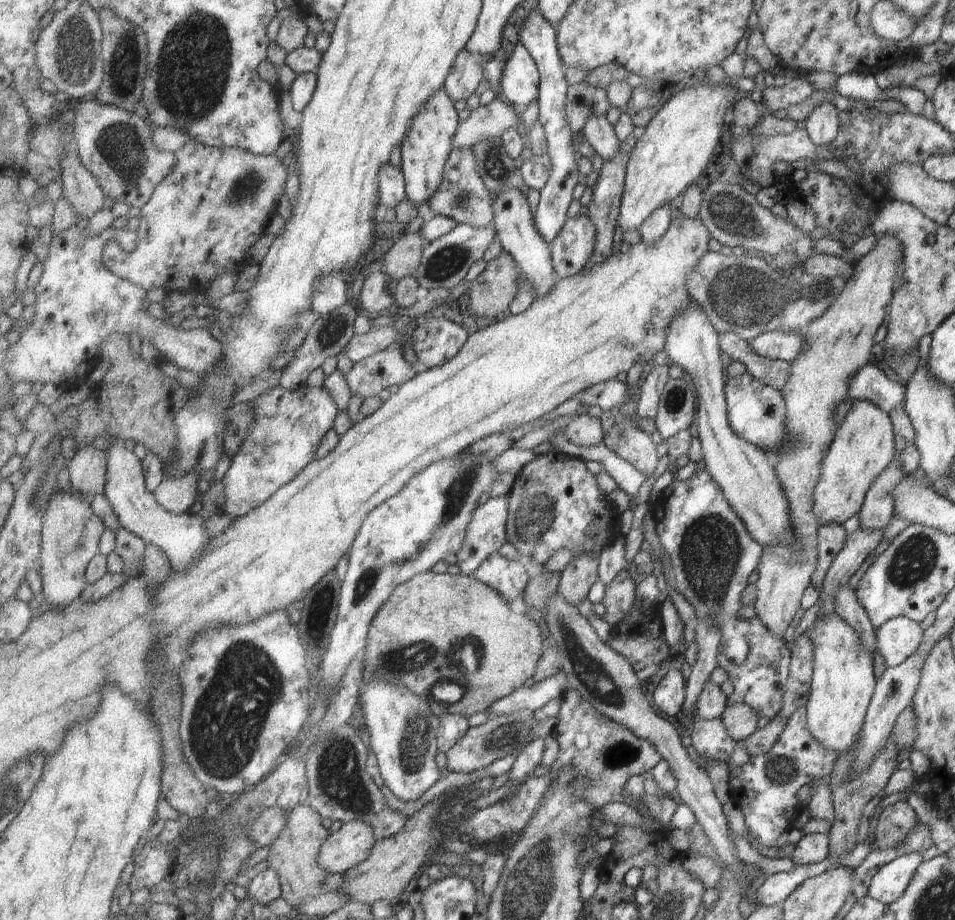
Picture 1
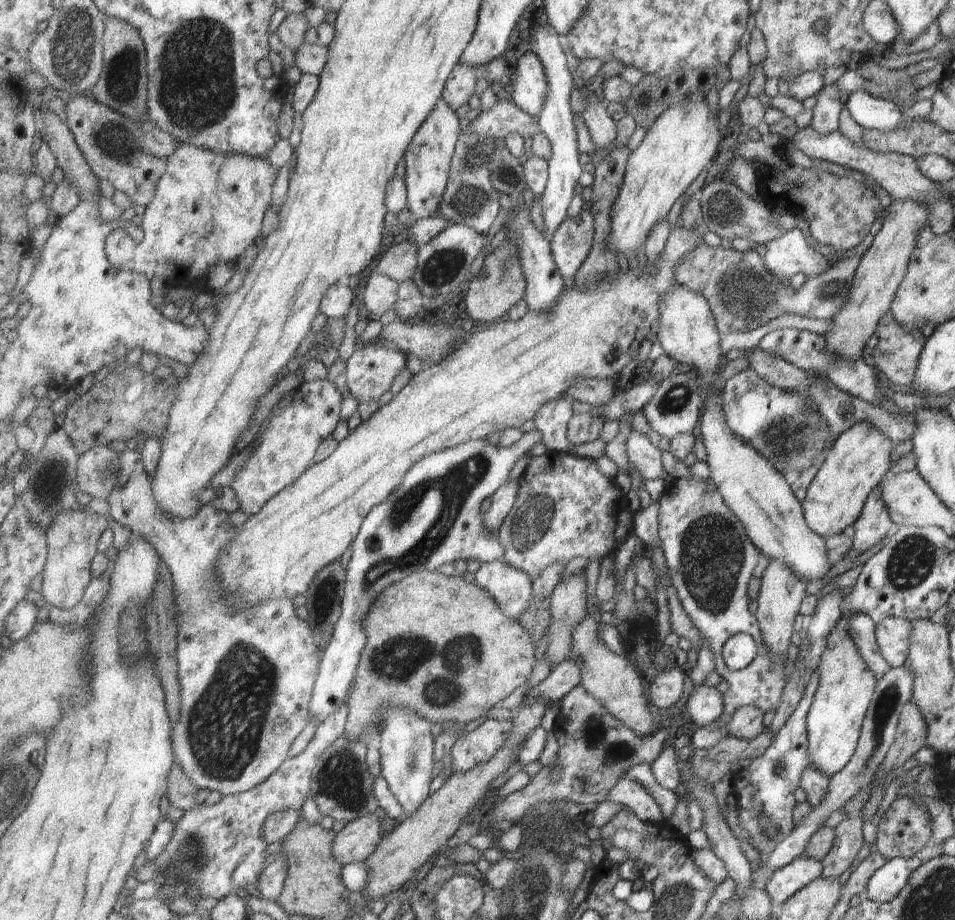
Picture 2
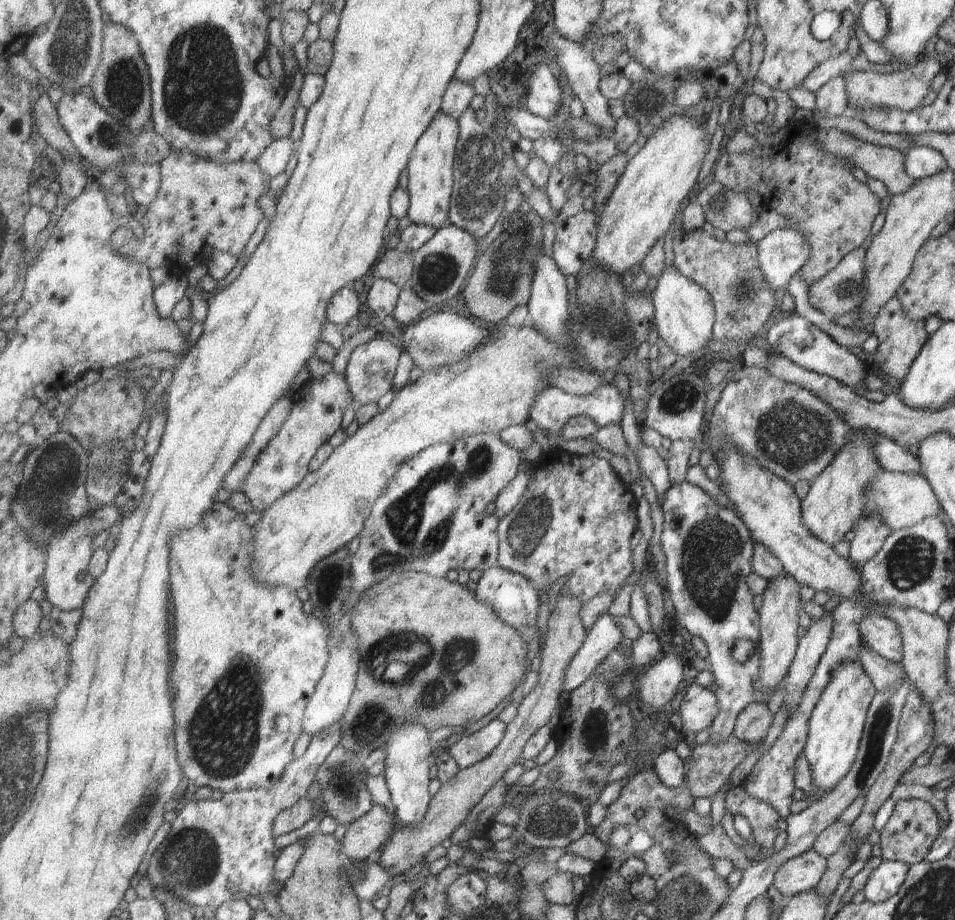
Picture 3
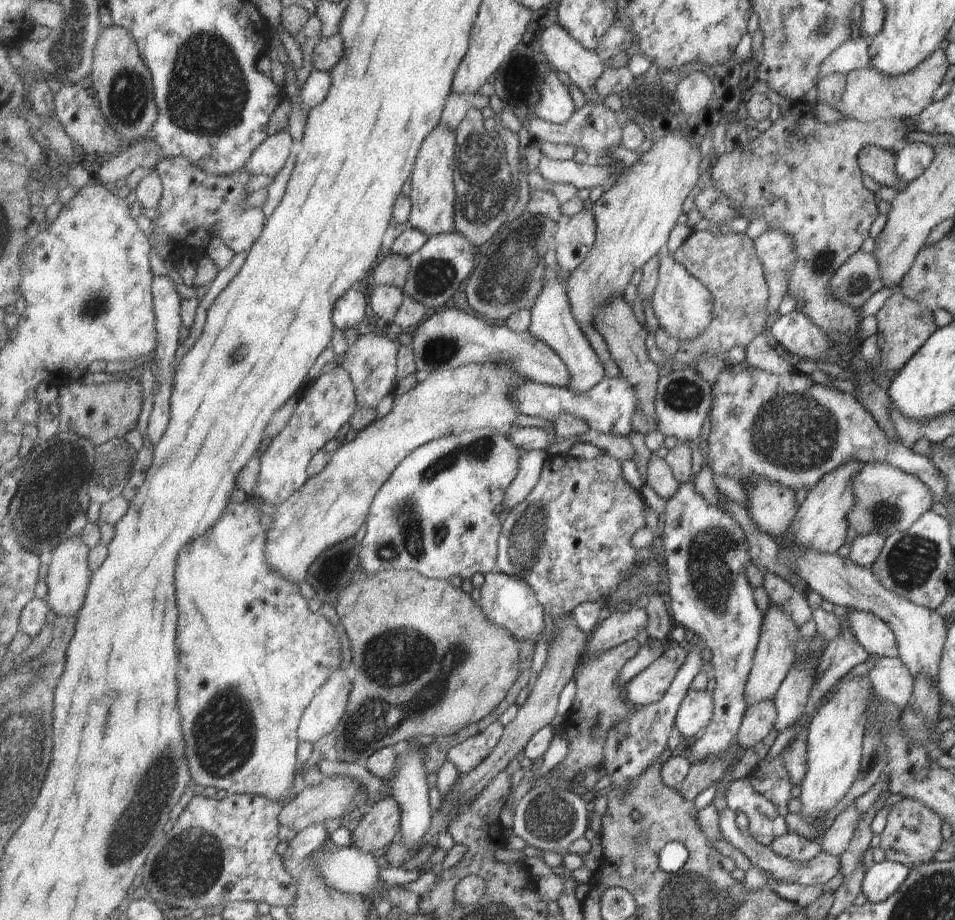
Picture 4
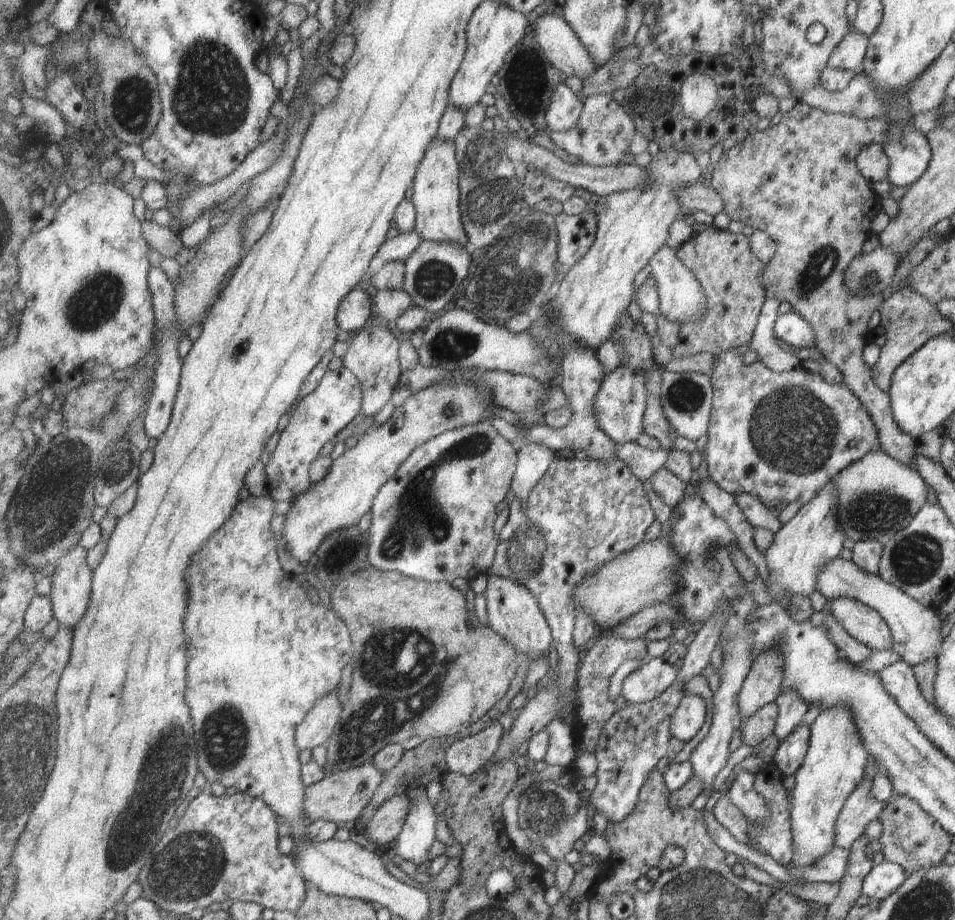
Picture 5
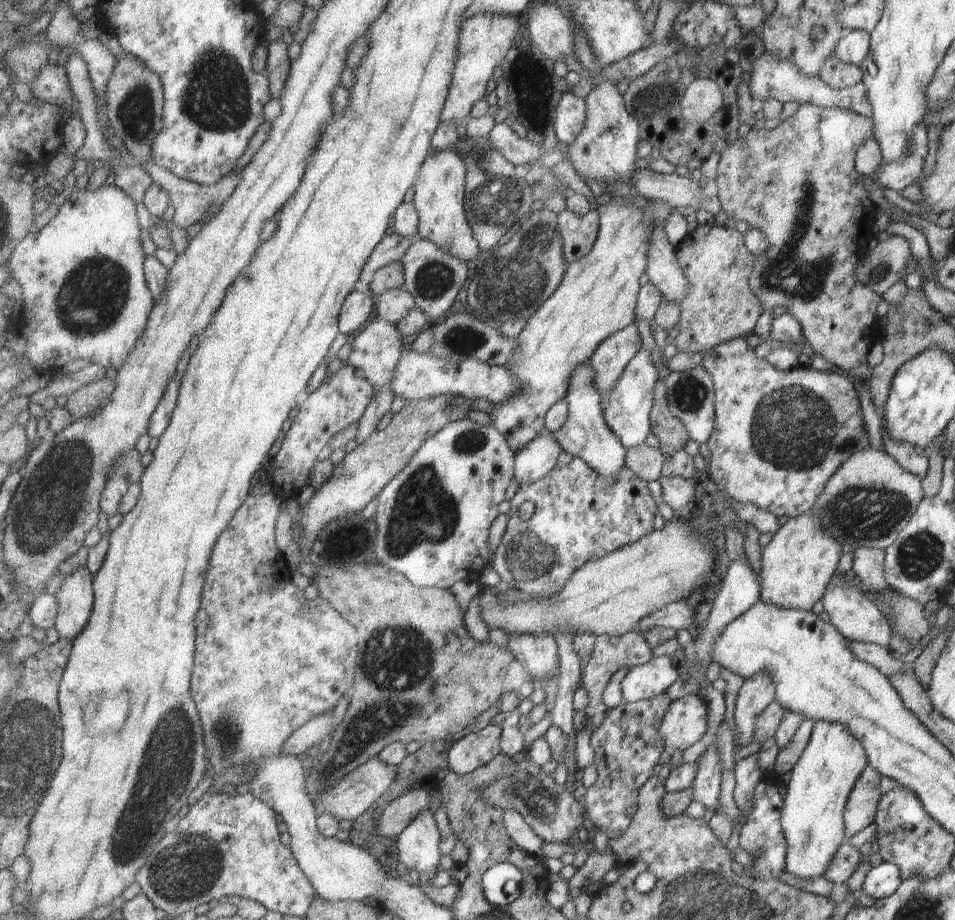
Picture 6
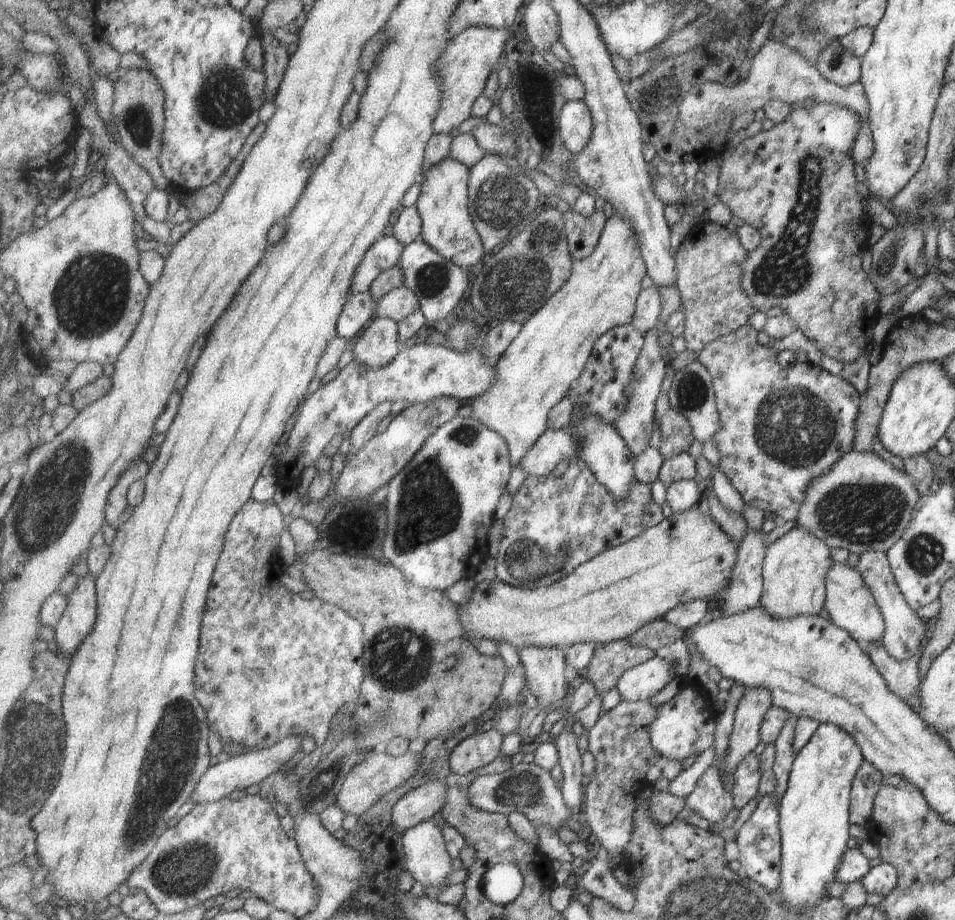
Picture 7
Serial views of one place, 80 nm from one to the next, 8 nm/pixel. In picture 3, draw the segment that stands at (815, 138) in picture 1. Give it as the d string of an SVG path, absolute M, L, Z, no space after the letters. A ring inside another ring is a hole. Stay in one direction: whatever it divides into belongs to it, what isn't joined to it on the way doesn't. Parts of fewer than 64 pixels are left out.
M831 78L814 93L815 108L819 116L833 117L847 113L847 98L845 95L844 78Z

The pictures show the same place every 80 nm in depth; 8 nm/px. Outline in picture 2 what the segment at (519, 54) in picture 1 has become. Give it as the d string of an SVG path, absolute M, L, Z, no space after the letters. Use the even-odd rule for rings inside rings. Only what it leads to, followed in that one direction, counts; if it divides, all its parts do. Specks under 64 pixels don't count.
M533 51L528 52L519 60L517 72L515 72L515 84L513 84L513 100L519 108L528 114L538 117L547 100L549 92L549 80L547 72L539 60L539 56Z

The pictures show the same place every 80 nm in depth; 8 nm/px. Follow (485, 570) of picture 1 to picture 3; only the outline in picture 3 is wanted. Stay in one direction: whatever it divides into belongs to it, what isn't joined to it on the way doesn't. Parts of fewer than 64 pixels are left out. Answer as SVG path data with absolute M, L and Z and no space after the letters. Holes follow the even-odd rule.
M496 565L482 572L479 582L476 582L476 594L479 600L485 602L487 607L494 610L495 614L505 622L513 626L517 632L529 626L537 626L537 612L539 612L538 590L534 584L527 580L523 574L509 572L505 568Z

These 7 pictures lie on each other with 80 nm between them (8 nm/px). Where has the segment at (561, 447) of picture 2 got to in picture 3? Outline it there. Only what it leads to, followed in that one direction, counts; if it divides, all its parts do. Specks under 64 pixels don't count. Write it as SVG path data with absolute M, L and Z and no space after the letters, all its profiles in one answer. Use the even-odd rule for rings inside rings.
M606 377L601 382L599 390L593 392L593 394L589 394L589 396L576 396L565 392L561 388L549 386L547 390L539 392L539 396L535 398L535 404L531 406L530 419L547 433L548 443L558 449L557 444L561 440L564 440L563 436L561 436L561 428L567 424L567 420L579 416L589 416L589 418L597 422L599 428L605 428L605 426L611 426L613 424L621 426L620 422L623 412L625 412L625 401L619 390Z

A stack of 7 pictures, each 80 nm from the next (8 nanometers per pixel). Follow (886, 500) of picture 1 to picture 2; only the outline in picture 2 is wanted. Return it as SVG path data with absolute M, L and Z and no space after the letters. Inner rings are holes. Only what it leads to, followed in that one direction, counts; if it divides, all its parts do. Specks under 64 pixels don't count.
M875 487L866 496L861 513L852 526L855 532L851 537L849 551L855 552L857 556L880 543L881 539L887 536L889 530L895 527L885 512L879 487Z

